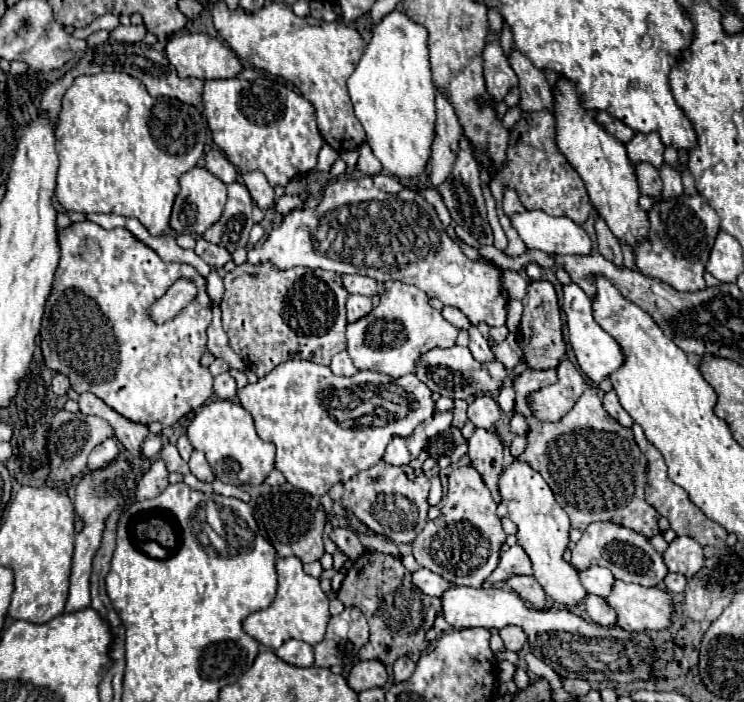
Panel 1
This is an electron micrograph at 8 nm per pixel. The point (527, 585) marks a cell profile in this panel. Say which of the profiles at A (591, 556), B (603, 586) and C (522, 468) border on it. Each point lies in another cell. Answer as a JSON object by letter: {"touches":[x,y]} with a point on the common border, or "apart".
{"A":"apart","B":"apart","C":{"touches":[540,585]}}

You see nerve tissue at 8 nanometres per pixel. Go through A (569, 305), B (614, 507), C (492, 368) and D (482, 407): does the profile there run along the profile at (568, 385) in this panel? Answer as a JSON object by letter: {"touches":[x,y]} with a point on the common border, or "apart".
{"A":{"touches":[584,375]},"B":{"touches":[564,415]},"C":"apart","D":"apart"}

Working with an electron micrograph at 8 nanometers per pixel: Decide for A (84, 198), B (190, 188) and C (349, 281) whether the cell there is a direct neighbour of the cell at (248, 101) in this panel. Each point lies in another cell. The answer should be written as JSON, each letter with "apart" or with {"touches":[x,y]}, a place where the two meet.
{"A":{"touches":[206,122]},"B":"apart","C":"apart"}

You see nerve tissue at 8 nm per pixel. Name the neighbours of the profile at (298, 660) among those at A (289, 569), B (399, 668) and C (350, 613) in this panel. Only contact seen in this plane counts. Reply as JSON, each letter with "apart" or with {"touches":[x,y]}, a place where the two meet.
{"A":{"touches":[294,638]},"B":"apart","C":{"touches":[313,655]}}

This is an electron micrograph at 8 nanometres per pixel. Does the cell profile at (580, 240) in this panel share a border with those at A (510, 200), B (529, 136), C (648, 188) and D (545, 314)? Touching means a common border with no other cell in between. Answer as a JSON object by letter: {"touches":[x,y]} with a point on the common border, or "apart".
{"A":{"touches":[517,213]},"B":{"touches":[555,216]},"C":"apart","D":"apart"}

